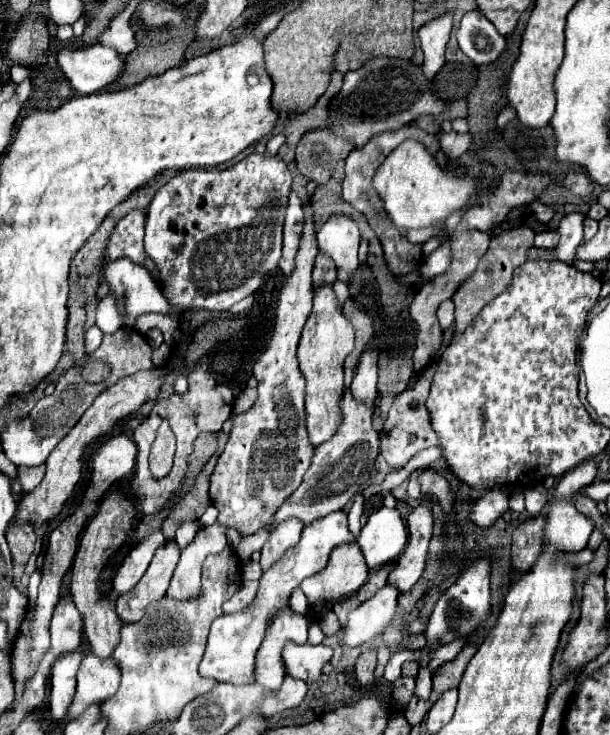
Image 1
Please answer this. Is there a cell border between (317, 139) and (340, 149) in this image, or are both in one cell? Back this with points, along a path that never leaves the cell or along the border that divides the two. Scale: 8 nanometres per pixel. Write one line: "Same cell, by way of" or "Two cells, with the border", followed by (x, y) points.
Same cell, by way of (329, 144)

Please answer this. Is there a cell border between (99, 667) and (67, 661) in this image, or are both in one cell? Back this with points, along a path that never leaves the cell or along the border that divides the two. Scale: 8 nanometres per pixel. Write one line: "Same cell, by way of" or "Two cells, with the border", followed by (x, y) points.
Two cells, with the border (65, 722), (65, 713), (68, 709), (68, 706), (72, 703), (77, 684), (76, 676), (80, 664), (84, 659), (84, 656)

